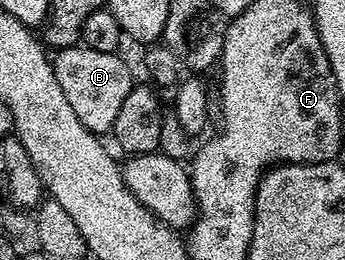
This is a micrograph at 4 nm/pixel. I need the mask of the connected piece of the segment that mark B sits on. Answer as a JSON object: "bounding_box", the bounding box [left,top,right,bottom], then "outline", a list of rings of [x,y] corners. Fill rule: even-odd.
{"bounding_box":[52,47,134,135],"outline":[[[87,47],[61,49],[55,54],[52,70],[66,95],[70,107],[74,107],[74,115],[82,119],[90,132],[104,135],[109,132],[118,119],[118,110],[126,103],[126,95],[134,88],[132,73],[126,62],[120,58],[119,52],[103,53]]]}

